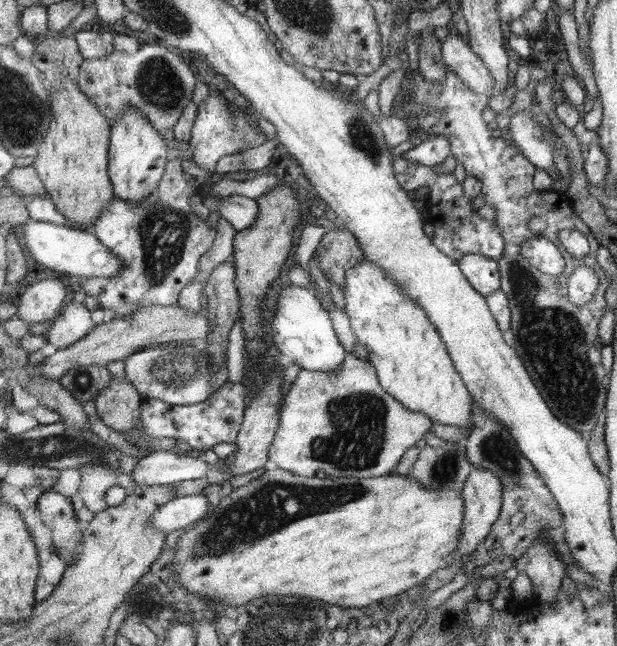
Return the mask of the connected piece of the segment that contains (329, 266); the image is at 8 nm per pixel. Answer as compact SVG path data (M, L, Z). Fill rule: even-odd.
M335 228L324 234L314 254L318 256L316 262L321 272L342 290L345 288L346 272L364 260L357 238L346 228Z

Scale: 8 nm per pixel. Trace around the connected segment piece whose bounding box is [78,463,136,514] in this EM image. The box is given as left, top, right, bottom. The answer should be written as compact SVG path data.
M98 463L81 466L78 496L82 498L83 506L94 514L107 510L109 507L105 496L112 486L130 490L136 484L131 475L124 474L121 468L120 471L116 471L111 466Z

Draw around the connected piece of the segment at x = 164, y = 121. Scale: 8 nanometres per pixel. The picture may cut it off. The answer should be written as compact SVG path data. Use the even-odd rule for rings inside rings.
M115 33L113 51L102 57L84 59L79 67L77 84L100 108L110 125L126 107L140 108L158 132L173 129L192 100L196 76L178 54L164 46L144 44L126 34Z

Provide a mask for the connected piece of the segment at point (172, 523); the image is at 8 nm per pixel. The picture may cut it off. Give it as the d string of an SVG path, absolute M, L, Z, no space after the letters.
M204 495L174 497L154 514L153 528L166 532L167 535L176 534L176 530L185 530L188 524L192 526L204 518L204 514L210 510L209 505L210 502Z

